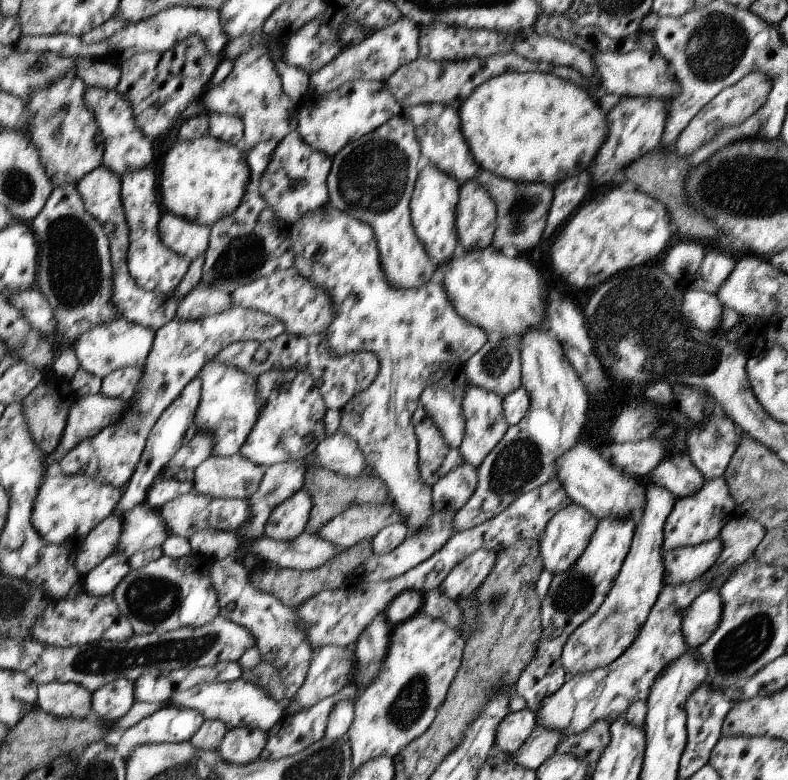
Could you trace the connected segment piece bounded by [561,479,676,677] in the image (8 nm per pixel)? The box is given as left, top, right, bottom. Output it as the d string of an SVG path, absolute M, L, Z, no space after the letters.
M650 479L644 480L646 484L645 497L646 506L644 507L640 524L635 528L633 541L630 550L624 559L622 568L611 586L610 592L600 605L600 608L588 619L583 622L568 639L564 645L561 654L561 666L568 677L577 674L589 673L597 668L607 667L614 662L626 649L634 642L642 625L646 622L654 603L660 594L660 588L666 584L664 582L664 565L663 565L663 540L664 540L664 523L666 517L673 509L675 496L665 488L654 484Z

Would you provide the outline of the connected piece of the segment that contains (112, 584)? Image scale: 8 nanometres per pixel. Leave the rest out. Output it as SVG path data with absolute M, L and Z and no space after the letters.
M112 554L84 576L82 587L86 593L95 597L112 595L131 568L124 555Z

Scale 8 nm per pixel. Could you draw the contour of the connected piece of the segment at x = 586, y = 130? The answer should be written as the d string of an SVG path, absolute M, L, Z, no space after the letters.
M542 70L504 73L483 82L458 109L461 131L480 170L490 171L504 180L558 184L566 176L576 176L592 164L596 152L609 133L607 116L597 98L574 82Z

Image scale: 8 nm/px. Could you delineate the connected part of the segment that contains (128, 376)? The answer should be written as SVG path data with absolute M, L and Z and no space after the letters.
M141 367L116 369L102 379L101 393L110 399L130 400L142 376L144 376L144 368Z

